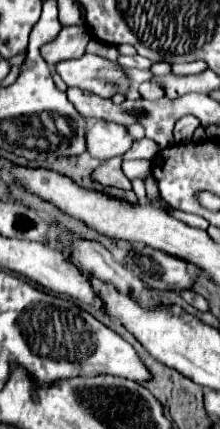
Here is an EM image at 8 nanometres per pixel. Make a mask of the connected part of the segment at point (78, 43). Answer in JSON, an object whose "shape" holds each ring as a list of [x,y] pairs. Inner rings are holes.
{"shape":[[[70,25],[70,27],[62,27],[60,35],[42,47],[42,57],[44,61],[54,67],[60,61],[66,59],[76,59],[80,55],[84,55],[86,51],[86,43],[90,41],[90,35],[86,33],[86,29],[82,25]]]}

